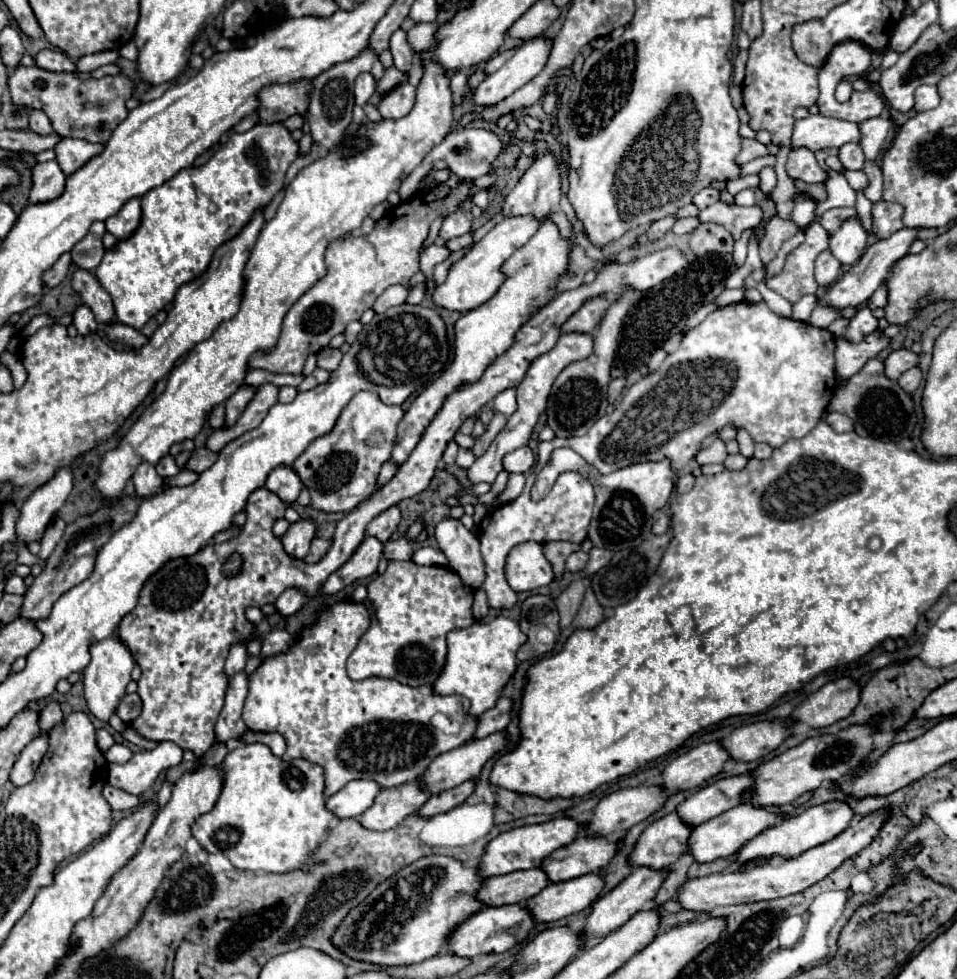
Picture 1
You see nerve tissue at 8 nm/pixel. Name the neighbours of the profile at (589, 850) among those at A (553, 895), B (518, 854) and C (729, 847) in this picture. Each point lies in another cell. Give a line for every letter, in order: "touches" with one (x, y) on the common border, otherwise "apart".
A: touches (575, 876)
B: touches (560, 847)
C: apart

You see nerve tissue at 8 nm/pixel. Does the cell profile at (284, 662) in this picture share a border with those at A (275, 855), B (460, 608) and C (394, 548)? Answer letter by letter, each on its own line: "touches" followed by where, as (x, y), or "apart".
A: touches (310, 762)
B: touches (374, 675)
C: apart

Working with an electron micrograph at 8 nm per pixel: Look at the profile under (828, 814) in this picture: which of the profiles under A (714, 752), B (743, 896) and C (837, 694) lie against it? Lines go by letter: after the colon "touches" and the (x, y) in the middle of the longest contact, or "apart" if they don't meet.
A: apart
B: touches (813, 846)
C: apart

